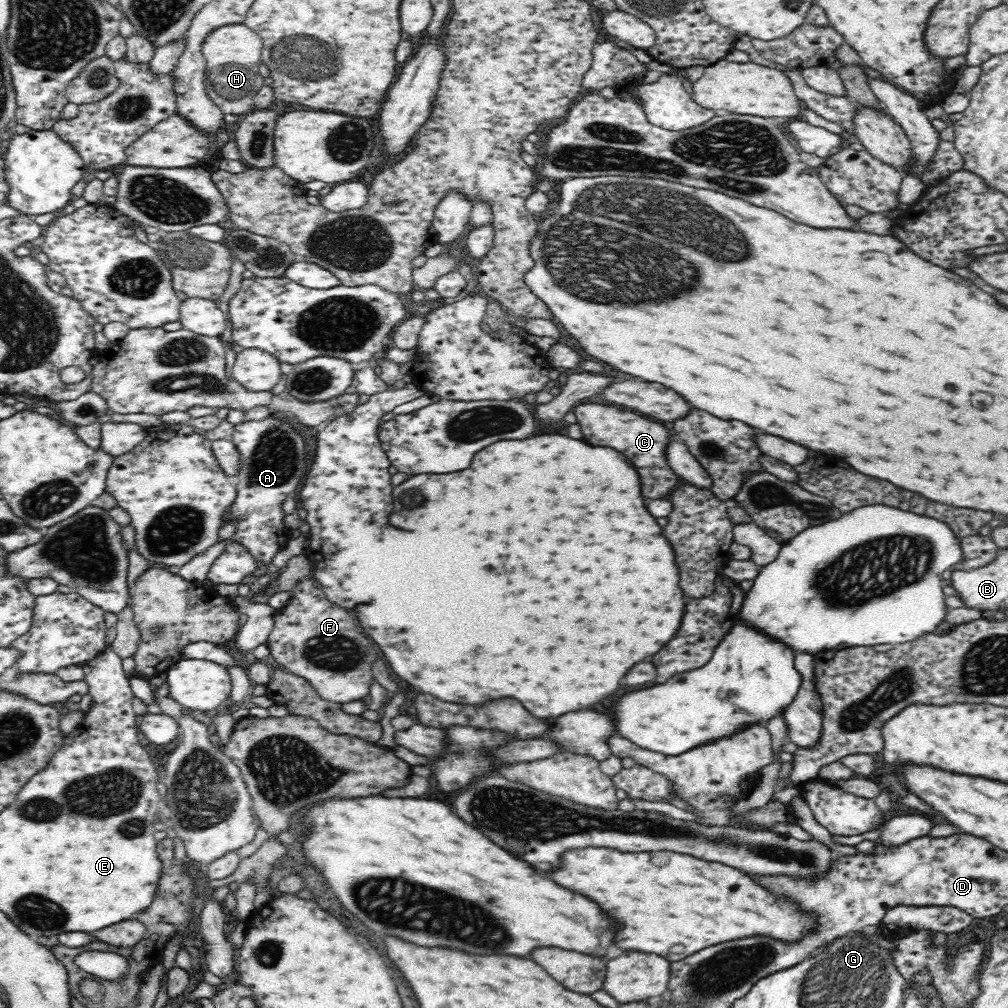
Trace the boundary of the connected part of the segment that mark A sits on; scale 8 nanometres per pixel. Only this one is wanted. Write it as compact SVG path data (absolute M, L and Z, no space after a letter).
M270 414L263 420L248 420L234 425L231 441L238 449L240 467L235 476L231 477L235 481L236 496L225 514L225 522L238 520L237 530L231 536L232 540L245 547L256 561L260 560L268 565L294 535L292 530L284 525L285 514L282 511L282 503L288 498L288 494L292 494L300 486L302 478L306 476L304 468L308 466L308 462L304 438L294 428L290 419Z

